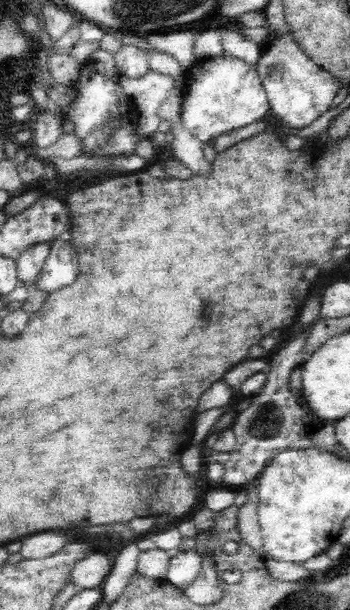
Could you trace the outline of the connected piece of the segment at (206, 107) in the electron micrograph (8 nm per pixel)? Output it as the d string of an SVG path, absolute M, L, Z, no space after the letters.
M223 53L198 61L184 73L180 122L202 144L212 143L218 136L265 120L270 112L267 92L257 69L236 56Z

